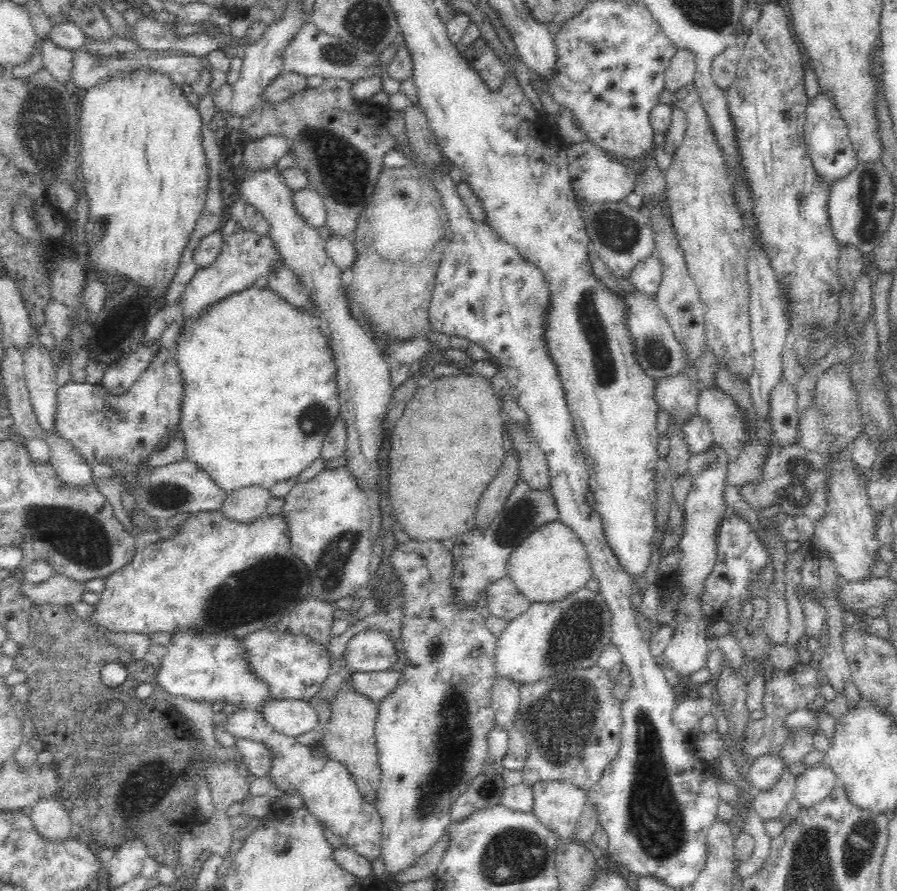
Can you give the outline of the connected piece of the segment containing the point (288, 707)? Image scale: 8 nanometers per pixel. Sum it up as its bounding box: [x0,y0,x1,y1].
[260,699,320,737]

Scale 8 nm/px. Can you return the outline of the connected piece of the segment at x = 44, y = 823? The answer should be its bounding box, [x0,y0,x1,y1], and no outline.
[33,796,72,839]

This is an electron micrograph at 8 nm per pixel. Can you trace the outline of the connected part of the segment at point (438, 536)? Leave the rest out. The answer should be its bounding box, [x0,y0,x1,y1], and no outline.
[388,368,506,542]

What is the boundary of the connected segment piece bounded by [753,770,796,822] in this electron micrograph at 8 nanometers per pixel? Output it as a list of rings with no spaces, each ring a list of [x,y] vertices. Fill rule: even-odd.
[[[784,770],[774,786],[756,792],[753,805],[763,822],[780,817],[786,810],[788,802],[795,796],[795,778],[790,770]]]

